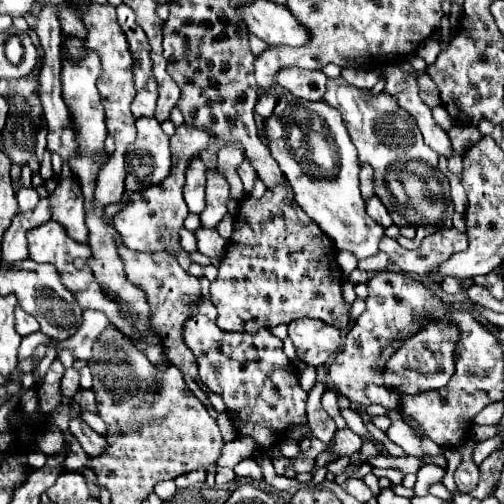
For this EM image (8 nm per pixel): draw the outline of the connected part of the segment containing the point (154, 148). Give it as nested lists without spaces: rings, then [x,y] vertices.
[[[155,117],[137,119],[137,139],[127,155],[127,191],[141,191],[161,183],[171,169],[169,137],[163,133]]]

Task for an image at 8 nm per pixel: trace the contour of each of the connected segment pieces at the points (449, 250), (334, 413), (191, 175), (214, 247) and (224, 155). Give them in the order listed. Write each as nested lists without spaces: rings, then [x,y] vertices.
[[[451,227],[451,229],[443,229],[443,231],[427,235],[423,243],[413,251],[399,247],[389,237],[383,237],[381,251],[385,251],[391,257],[391,261],[401,269],[403,275],[427,277],[435,265],[467,249],[467,243],[469,243],[467,233],[461,233],[455,227]]]
[[[325,391],[323,393],[323,399],[321,399],[321,405],[323,405],[323,409],[329,413],[329,417],[333,417],[333,421],[335,421],[335,425],[337,425],[337,429],[343,429],[345,427],[345,421],[343,421],[343,417],[341,417],[341,413],[339,413],[339,405],[337,405],[337,393],[335,391]]]
[[[197,157],[191,161],[187,169],[187,181],[185,181],[185,203],[191,213],[201,213],[205,209],[205,163]]]
[[[199,227],[199,229],[195,231],[195,237],[197,237],[197,249],[199,249],[199,253],[207,255],[209,259],[223,259],[227,241],[219,237],[217,229]]]
[[[229,143],[229,145],[225,145],[225,147],[219,151],[217,169],[219,169],[221,173],[225,173],[225,177],[227,177],[229,185],[231,185],[231,199],[233,199],[233,201],[237,201],[237,199],[243,195],[243,183],[241,183],[241,179],[239,179],[239,175],[237,175],[237,167],[239,167],[239,163],[241,163],[243,159],[245,159],[245,157],[243,157],[239,145],[235,145],[235,143]]]

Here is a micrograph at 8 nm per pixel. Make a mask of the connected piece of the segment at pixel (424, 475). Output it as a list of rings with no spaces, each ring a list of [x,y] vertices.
[[[424,465],[417,473],[417,481],[414,492],[417,497],[428,494],[428,489],[432,484],[442,483],[445,469],[436,465]]]

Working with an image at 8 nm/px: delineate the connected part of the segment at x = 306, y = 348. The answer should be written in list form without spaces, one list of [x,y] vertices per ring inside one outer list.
[[[297,319],[289,323],[289,337],[301,361],[323,365],[333,353],[339,351],[341,331],[319,319]]]

